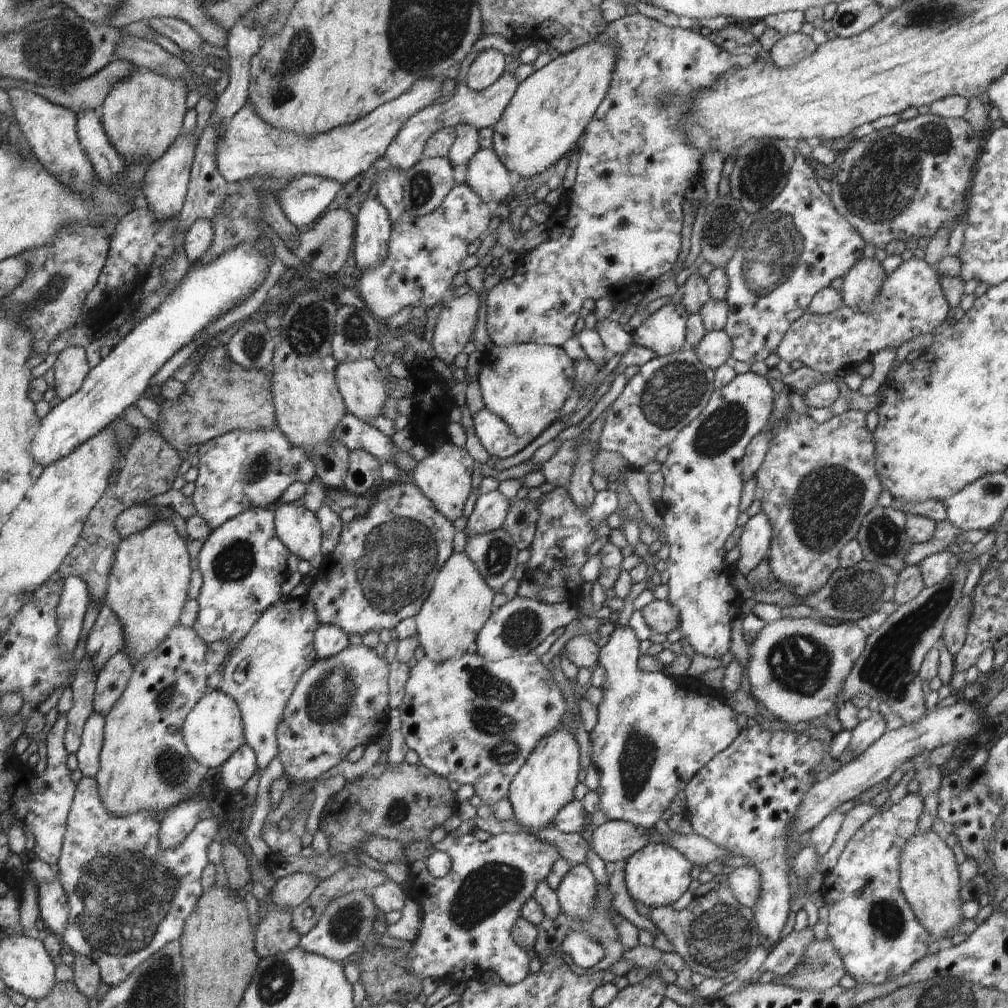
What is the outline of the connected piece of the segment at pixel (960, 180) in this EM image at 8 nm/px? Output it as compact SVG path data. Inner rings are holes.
M929 112L925 115L918 115L909 121L898 121L894 126L885 127L869 135L864 135L861 139L855 139L846 150L840 152L832 164L832 167L835 169L834 179L830 181L832 191L829 197L831 198L832 206L836 209L836 212L839 212L852 225L853 229L857 230L865 245L872 244L876 249L885 248L893 240L906 243L908 240L919 240L924 237L932 238L942 226L948 228L948 230L953 230L965 218L974 168L981 152L982 144L984 144L985 136L986 133L978 133L965 119L945 119Z

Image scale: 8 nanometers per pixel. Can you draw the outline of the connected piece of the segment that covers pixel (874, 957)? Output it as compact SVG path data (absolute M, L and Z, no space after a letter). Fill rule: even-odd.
M907 794L899 802L878 810L855 832L836 866L825 874L819 889L828 908L827 939L840 955L847 974L857 985L881 985L901 977L916 961L928 955L926 949L932 942L928 930L916 920L911 906L903 895L900 886L899 862L905 842L917 832L918 818L922 816L923 800L918 794Z

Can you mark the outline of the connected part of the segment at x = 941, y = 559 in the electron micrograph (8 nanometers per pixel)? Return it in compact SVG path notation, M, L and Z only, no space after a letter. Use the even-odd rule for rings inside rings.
M950 551L927 556L918 566L926 587L940 584L958 570L959 559Z

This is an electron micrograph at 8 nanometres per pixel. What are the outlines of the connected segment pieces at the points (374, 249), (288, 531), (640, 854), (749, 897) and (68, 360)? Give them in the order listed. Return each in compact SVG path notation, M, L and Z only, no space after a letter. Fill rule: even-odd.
M368 197L360 206L356 221L354 258L362 271L377 267L385 258L393 224L388 211L376 197Z
M282 503L276 506L275 531L284 546L300 560L308 560L312 569L323 564L322 533L319 520L304 506Z
M648 843L642 850L634 853L626 863L625 882L631 898L638 904L655 909L667 907L688 890L692 877L693 864L675 848L666 843Z
M754 866L736 867L728 875L728 884L734 898L746 908L752 909L761 895L761 874Z
M79 346L60 352L53 366L55 368L55 396L62 401L80 390L90 372L85 349Z

